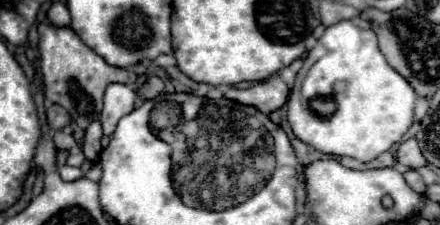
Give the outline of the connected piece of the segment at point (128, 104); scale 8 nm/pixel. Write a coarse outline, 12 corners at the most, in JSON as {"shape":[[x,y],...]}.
{"shape":[[110,83],[100,123],[112,135],[118,121],[136,105],[130,85]]}

